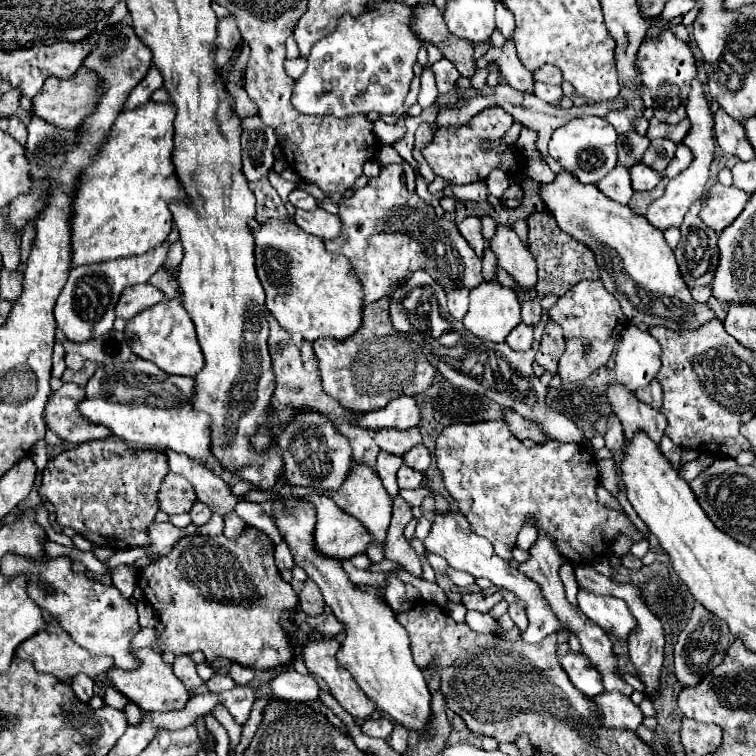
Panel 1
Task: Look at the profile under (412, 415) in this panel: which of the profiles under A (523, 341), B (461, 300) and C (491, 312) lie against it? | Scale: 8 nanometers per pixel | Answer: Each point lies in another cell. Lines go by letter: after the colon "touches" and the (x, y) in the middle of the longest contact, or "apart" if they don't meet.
A: apart
B: apart
C: apart

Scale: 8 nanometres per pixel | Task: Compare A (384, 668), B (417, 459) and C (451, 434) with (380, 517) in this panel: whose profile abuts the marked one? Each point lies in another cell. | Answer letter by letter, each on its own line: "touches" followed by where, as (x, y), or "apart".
A: touches (286, 495)
B: apart
C: apart

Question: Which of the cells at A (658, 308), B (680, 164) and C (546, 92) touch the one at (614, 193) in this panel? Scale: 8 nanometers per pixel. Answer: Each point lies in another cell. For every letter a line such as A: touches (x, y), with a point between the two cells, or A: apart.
A: touches (608, 196)
B: apart
C: apart

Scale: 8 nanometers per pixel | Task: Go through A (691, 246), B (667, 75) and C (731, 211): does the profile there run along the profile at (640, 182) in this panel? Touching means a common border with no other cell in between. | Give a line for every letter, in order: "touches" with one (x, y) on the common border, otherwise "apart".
A: apart
B: apart
C: apart

